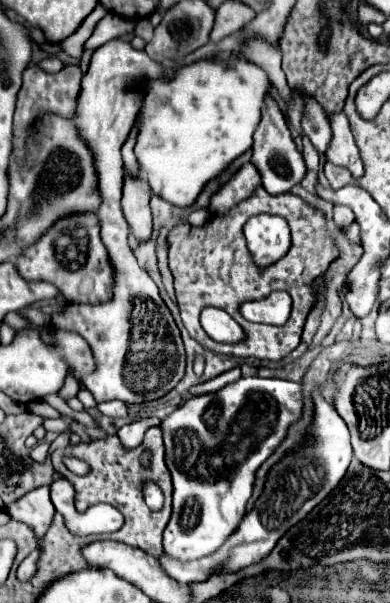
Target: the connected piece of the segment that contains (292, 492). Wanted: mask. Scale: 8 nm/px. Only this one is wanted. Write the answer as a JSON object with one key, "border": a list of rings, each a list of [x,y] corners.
{"border":[[[318,390],[314,392],[314,402],[314,442],[310,446],[304,446],[300,452],[286,456],[280,464],[276,464],[270,470],[266,488],[262,496],[256,500],[254,510],[244,516],[238,530],[226,540],[226,544],[218,552],[194,562],[178,562],[168,556],[160,556],[158,560],[168,576],[172,576],[180,584],[192,584],[204,582],[212,574],[234,574],[242,568],[262,562],[274,550],[276,542],[338,486],[352,460],[350,434],[334,406],[330,406]]]}

